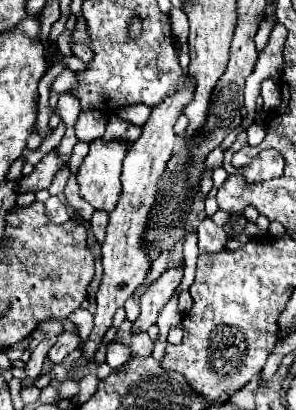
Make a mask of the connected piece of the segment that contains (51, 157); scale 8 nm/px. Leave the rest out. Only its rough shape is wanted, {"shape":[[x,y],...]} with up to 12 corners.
{"shape":[[44,156],[30,176],[18,180],[18,194],[48,188],[64,162]]}

